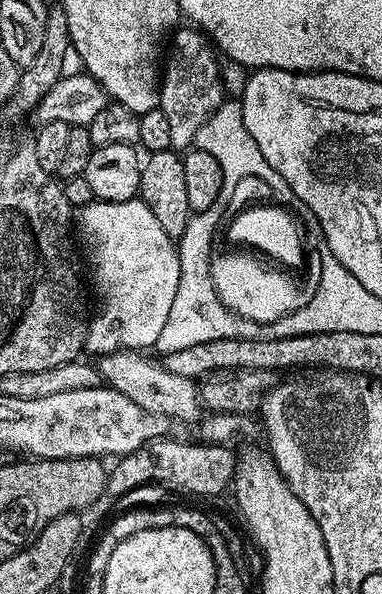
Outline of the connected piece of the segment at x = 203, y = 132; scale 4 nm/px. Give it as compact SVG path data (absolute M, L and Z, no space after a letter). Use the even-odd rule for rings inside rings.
M225 101L221 103L220 108L198 129L194 147L195 150L210 153L210 157L215 157L218 160L218 165L222 165L222 193L224 197L228 197L228 209L226 209L226 203L224 203L224 207L220 207L222 201L214 201L214 205L210 205L210 209L189 218L188 227L180 234L178 240L180 255L188 255L190 243L204 243L208 239L208 231L221 226L222 213L224 213L224 221L230 221L232 213L242 209L240 197L242 197L242 201L250 199L246 179L256 177L258 181L272 181L274 177L280 176L274 169L270 169L270 161L266 161L266 157L262 157L262 149L258 149L254 137L250 137L250 133L246 133L246 125L242 121L242 109L239 102Z

